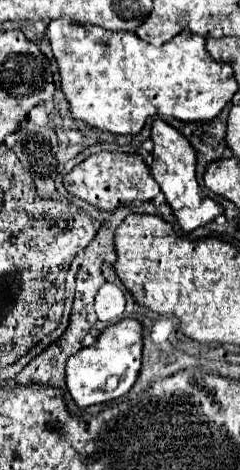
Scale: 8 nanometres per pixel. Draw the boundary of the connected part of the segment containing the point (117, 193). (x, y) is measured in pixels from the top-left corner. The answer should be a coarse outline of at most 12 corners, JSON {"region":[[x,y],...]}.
{"region":[[94,153],[66,191],[102,211],[160,193],[136,153]]}

